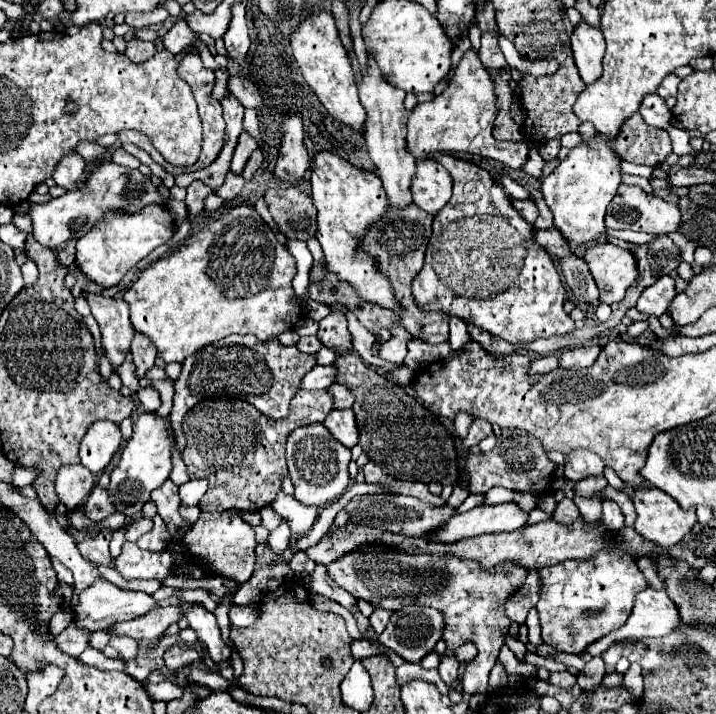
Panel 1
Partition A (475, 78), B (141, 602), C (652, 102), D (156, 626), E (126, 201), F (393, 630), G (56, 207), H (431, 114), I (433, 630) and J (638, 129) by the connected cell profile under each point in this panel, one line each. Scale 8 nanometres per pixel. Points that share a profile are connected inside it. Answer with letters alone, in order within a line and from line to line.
A H
B
C
D
E G
F I
J

